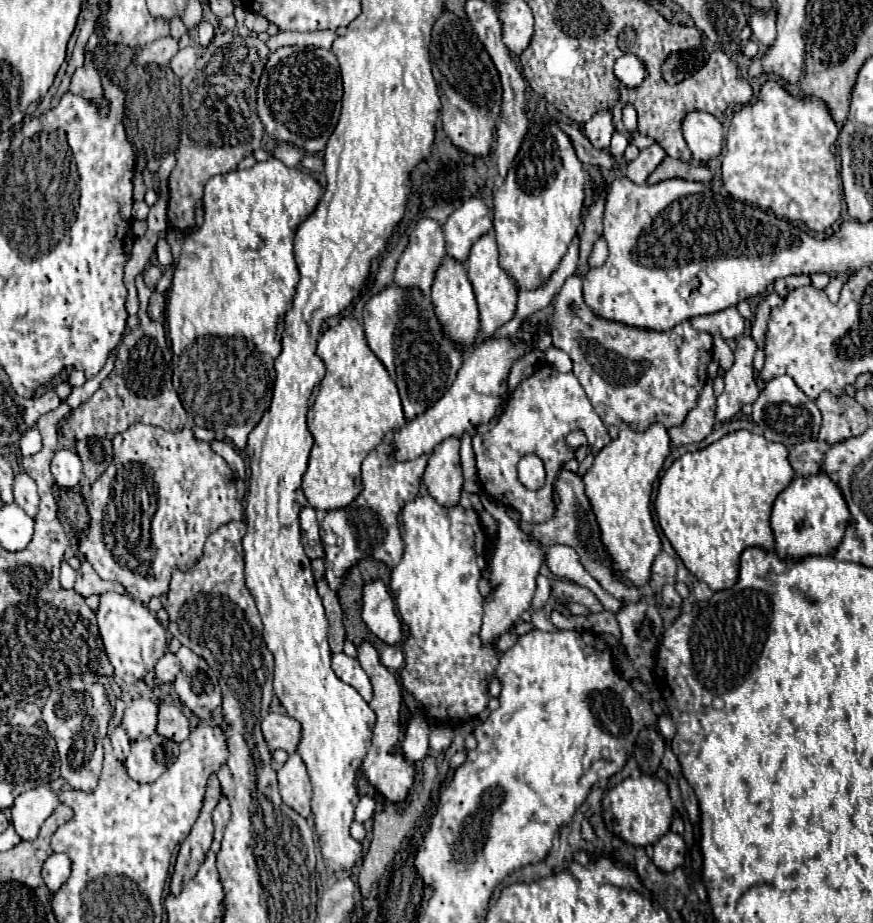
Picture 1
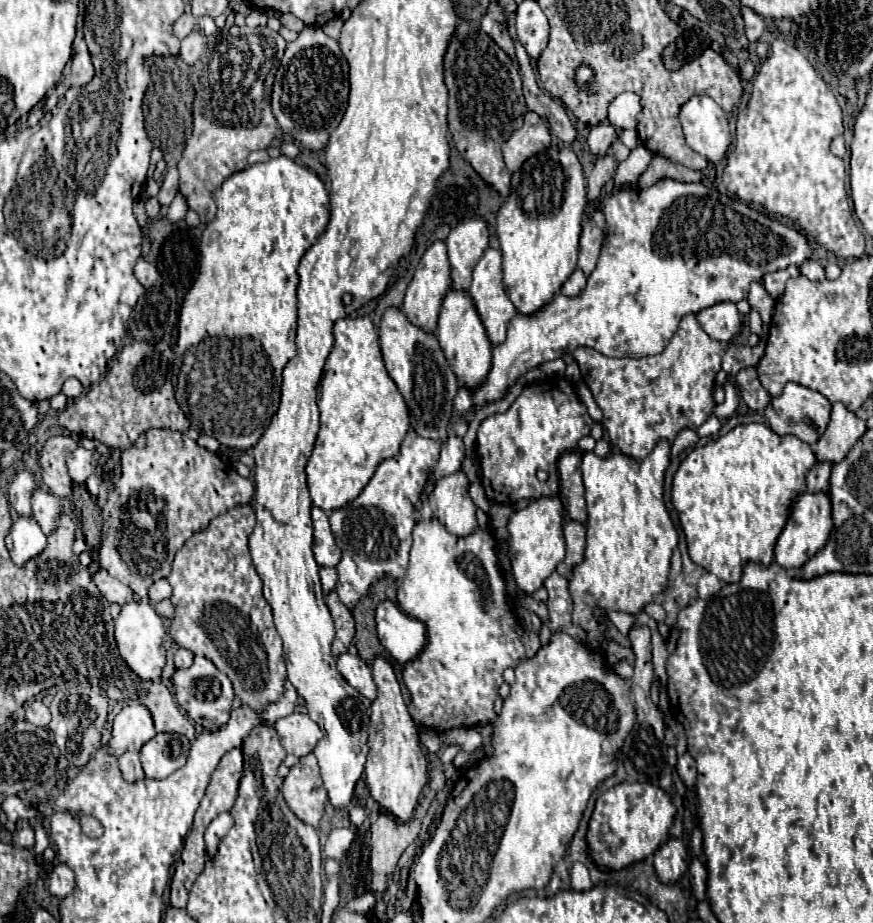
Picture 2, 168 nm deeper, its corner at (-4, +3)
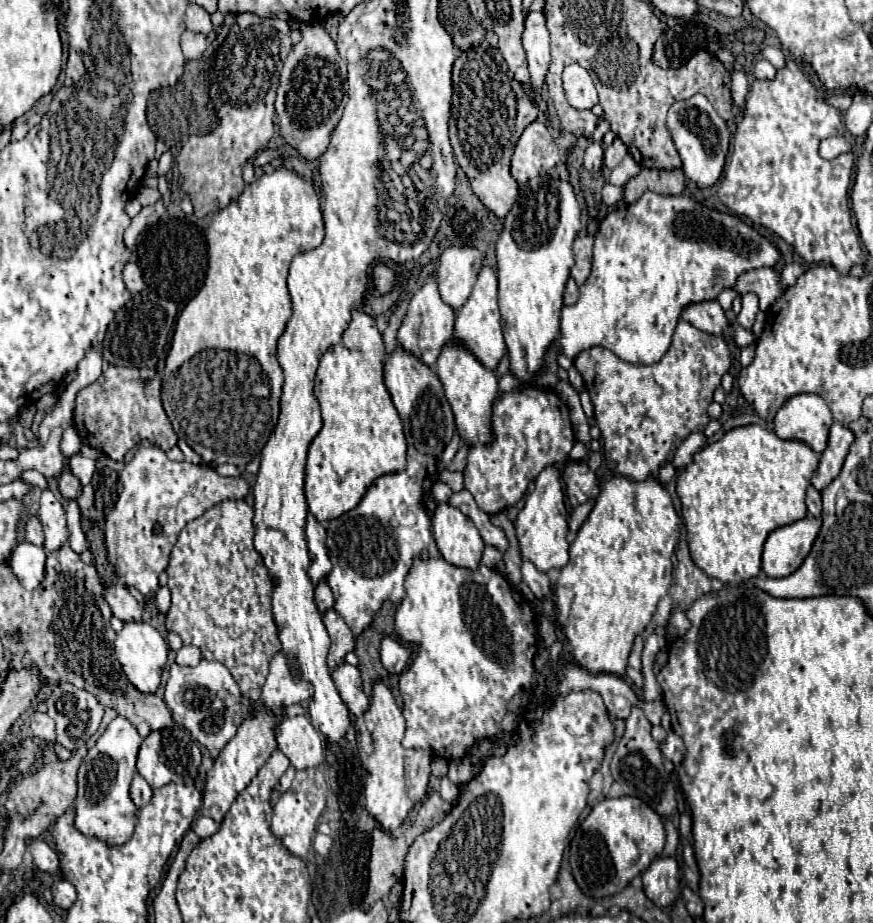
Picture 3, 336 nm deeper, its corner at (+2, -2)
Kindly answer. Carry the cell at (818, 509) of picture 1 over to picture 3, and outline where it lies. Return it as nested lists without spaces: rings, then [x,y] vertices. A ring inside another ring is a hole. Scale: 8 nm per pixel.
[[[808,515],[792,525],[784,525],[772,531],[762,551],[762,571],[766,573],[766,577],[792,575],[792,571],[800,567],[800,563],[812,549],[818,529],[820,519]]]

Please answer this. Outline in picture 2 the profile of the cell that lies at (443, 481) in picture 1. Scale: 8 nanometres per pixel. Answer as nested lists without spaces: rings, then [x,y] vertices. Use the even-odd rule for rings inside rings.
[[[462,470],[442,476],[436,480],[434,486],[434,502],[436,502],[436,516],[438,520],[452,532],[452,534],[470,534],[476,522],[476,506],[468,494],[470,480]]]

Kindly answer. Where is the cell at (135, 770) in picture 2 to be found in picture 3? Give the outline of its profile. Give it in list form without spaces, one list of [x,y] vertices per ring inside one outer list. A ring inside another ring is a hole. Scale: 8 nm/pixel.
[[[136,773],[132,787],[130,787],[130,795],[132,795],[132,801],[136,803],[136,807],[144,807],[152,799],[152,787],[146,783],[146,779],[142,775]]]

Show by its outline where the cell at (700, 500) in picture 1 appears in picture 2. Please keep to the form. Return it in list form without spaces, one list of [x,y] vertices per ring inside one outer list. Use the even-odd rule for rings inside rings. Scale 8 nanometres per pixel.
[[[744,424],[744,426],[736,426],[734,430],[730,430],[728,434],[720,436],[718,440],[712,440],[708,442],[706,446],[700,446],[700,448],[694,448],[680,464],[680,468],[676,470],[674,474],[674,480],[672,480],[672,504],[674,504],[674,510],[678,514],[678,522],[684,530],[684,536],[686,536],[686,542],[688,542],[688,554],[692,558],[694,564],[702,566],[704,570],[712,572],[714,576],[718,576],[722,582],[730,584],[730,582],[738,582],[740,576],[742,576],[742,566],[746,562],[762,562],[764,566],[768,566],[772,560],[774,560],[774,544],[786,524],[786,518],[788,518],[788,510],[790,510],[790,502],[792,498],[806,490],[806,482],[804,482],[804,474],[810,470],[810,466],[816,462],[816,456],[814,452],[810,450],[810,446],[794,436],[778,436],[770,430],[770,426],[766,424]]]

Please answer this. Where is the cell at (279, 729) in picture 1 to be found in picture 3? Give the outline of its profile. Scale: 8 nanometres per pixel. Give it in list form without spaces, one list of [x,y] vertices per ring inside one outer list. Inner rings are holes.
[[[306,715],[284,717],[278,725],[276,741],[296,769],[318,767],[326,759],[324,737]]]

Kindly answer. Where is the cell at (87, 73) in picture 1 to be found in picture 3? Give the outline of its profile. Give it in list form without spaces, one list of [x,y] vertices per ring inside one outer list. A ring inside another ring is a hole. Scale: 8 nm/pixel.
[[[70,49],[70,55],[68,55],[68,65],[66,65],[66,85],[74,85],[80,81],[80,77],[86,73],[84,69],[84,63],[80,59],[80,55]]]

